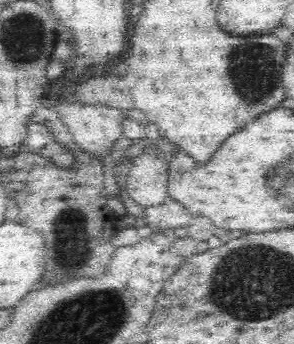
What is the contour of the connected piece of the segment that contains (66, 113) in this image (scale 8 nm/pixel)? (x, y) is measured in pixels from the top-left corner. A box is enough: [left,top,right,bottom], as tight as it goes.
[54,102,124,162]

